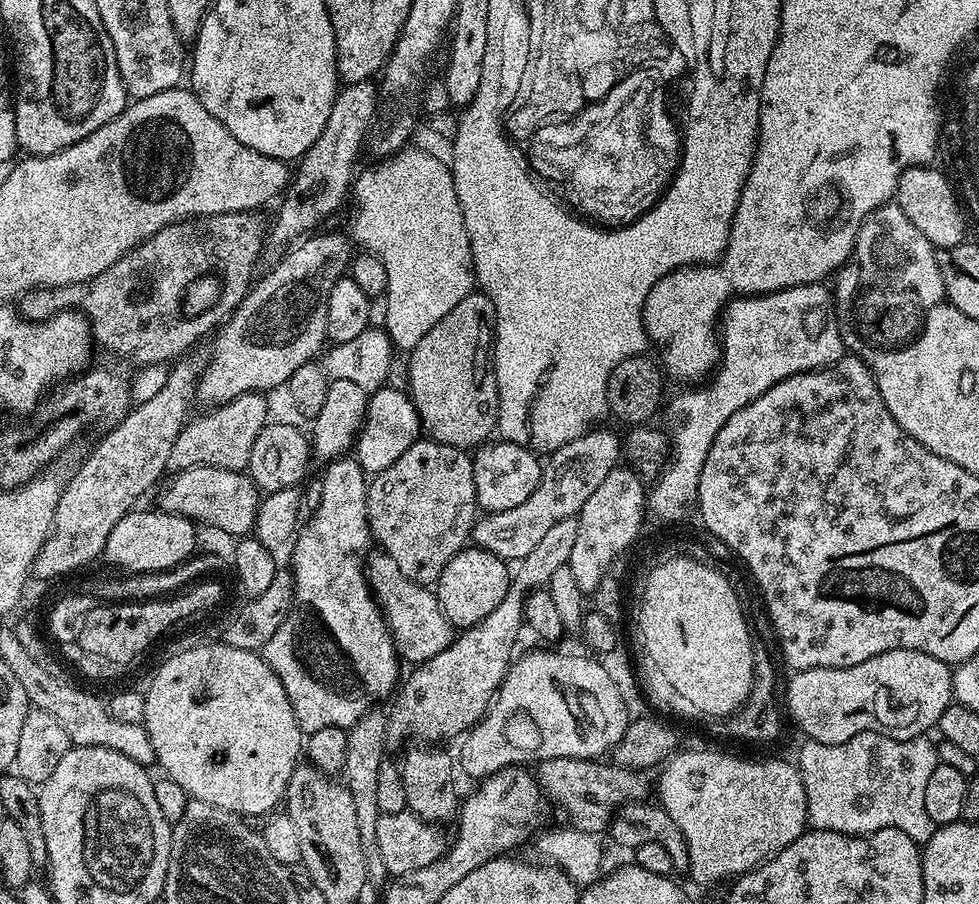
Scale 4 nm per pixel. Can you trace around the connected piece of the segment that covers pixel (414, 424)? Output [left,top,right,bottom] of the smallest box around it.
[354,387,422,474]

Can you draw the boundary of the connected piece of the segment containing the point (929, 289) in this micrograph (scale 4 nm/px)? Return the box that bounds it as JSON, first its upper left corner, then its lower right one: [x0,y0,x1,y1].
[854,202,945,308]

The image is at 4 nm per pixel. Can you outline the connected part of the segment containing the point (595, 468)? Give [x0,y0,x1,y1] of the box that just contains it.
[471,428,622,562]

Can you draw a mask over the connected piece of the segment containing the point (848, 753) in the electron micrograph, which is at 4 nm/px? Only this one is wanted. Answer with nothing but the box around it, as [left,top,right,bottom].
[798,732,938,846]

